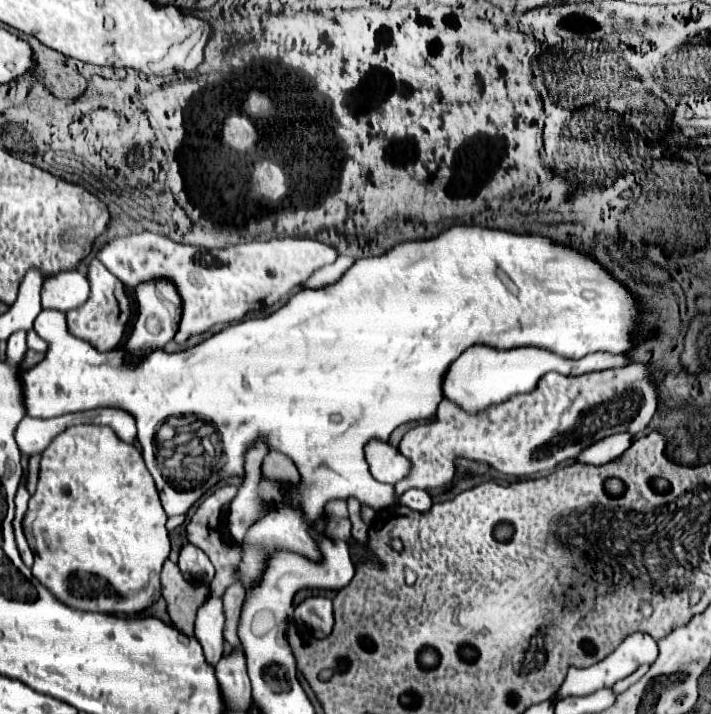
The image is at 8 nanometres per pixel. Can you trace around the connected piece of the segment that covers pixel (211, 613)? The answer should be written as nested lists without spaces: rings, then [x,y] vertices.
[[[209,597],[197,611],[195,619],[195,637],[199,639],[205,657],[211,665],[215,665],[223,655],[223,603],[221,597]]]

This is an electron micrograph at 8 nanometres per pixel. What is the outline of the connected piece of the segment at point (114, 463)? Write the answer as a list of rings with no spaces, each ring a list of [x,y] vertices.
[[[75,425],[69,427],[69,431],[63,431],[57,435],[51,445],[41,453],[41,473],[39,473],[39,483],[35,495],[29,499],[29,509],[23,519],[23,531],[25,537],[31,545],[31,551],[35,555],[35,565],[33,565],[33,575],[65,605],[81,611],[101,611],[101,613],[117,613],[117,615],[135,615],[145,611],[155,599],[159,599],[159,573],[163,561],[169,557],[171,545],[169,545],[169,531],[165,527],[167,515],[161,509],[159,495],[155,489],[155,481],[149,475],[141,453],[131,445],[121,441],[113,429],[101,427],[101,425]]]

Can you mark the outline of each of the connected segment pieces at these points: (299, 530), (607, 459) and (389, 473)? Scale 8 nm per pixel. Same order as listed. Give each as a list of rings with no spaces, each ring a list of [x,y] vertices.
[[[261,475],[261,481],[259,481],[259,497],[265,505],[265,515],[255,521],[241,547],[243,547],[243,557],[241,557],[241,563],[239,563],[239,581],[245,589],[257,585],[257,581],[261,581],[263,573],[265,573],[265,567],[269,563],[269,557],[279,553],[279,551],[287,551],[287,553],[297,553],[305,559],[311,559],[311,561],[321,561],[323,555],[321,555],[321,549],[317,545],[317,539],[313,537],[311,531],[315,531],[317,535],[325,537],[325,527],[327,527],[327,517],[319,517],[315,521],[305,521],[305,513],[299,505],[293,505],[289,503],[289,495],[293,491],[293,485],[291,483],[283,483],[283,481],[275,481],[275,479],[267,479],[265,475]]]
[[[615,433],[615,435],[609,435],[605,439],[591,443],[589,447],[585,447],[577,455],[577,461],[587,463],[587,465],[605,465],[605,463],[611,463],[613,459],[621,457],[631,447],[631,443],[633,443],[633,435]]]
[[[371,439],[365,445],[365,461],[369,465],[369,473],[379,483],[395,485],[411,471],[411,461],[389,441],[381,439]]]

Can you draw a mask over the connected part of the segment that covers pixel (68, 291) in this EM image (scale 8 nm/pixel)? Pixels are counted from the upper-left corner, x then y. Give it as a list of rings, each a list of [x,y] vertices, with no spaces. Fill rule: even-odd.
[[[65,271],[43,281],[41,291],[41,305],[43,309],[57,309],[57,311],[71,311],[83,305],[89,299],[91,287],[85,275],[79,271]]]

